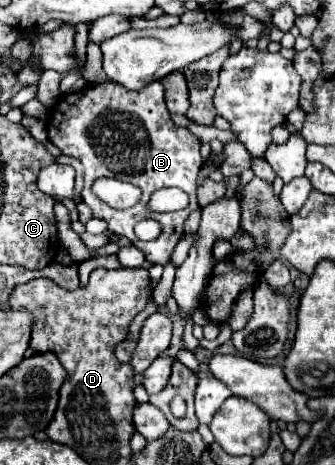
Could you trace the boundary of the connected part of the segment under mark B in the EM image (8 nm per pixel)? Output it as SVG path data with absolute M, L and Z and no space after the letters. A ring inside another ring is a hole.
M154 81L140 91L128 91L118 83L102 83L80 93L70 93L68 97L64 95L52 109L48 137L64 155L80 159L86 167L86 187L82 197L84 203L92 207L94 217L102 217L106 223L110 223L110 233L128 237L144 253L146 261L166 265L176 243L184 235L184 221L198 209L196 177L204 165L204 159L200 155L202 143L198 137L172 123L160 81ZM100 177L112 177L140 187L140 201L130 209L112 209L92 193L92 183ZM162 187L180 187L184 193L188 193L188 207L176 213L150 215L144 207L150 195ZM142 219L156 219L160 223L162 233L158 239L142 243L134 235L134 225Z

